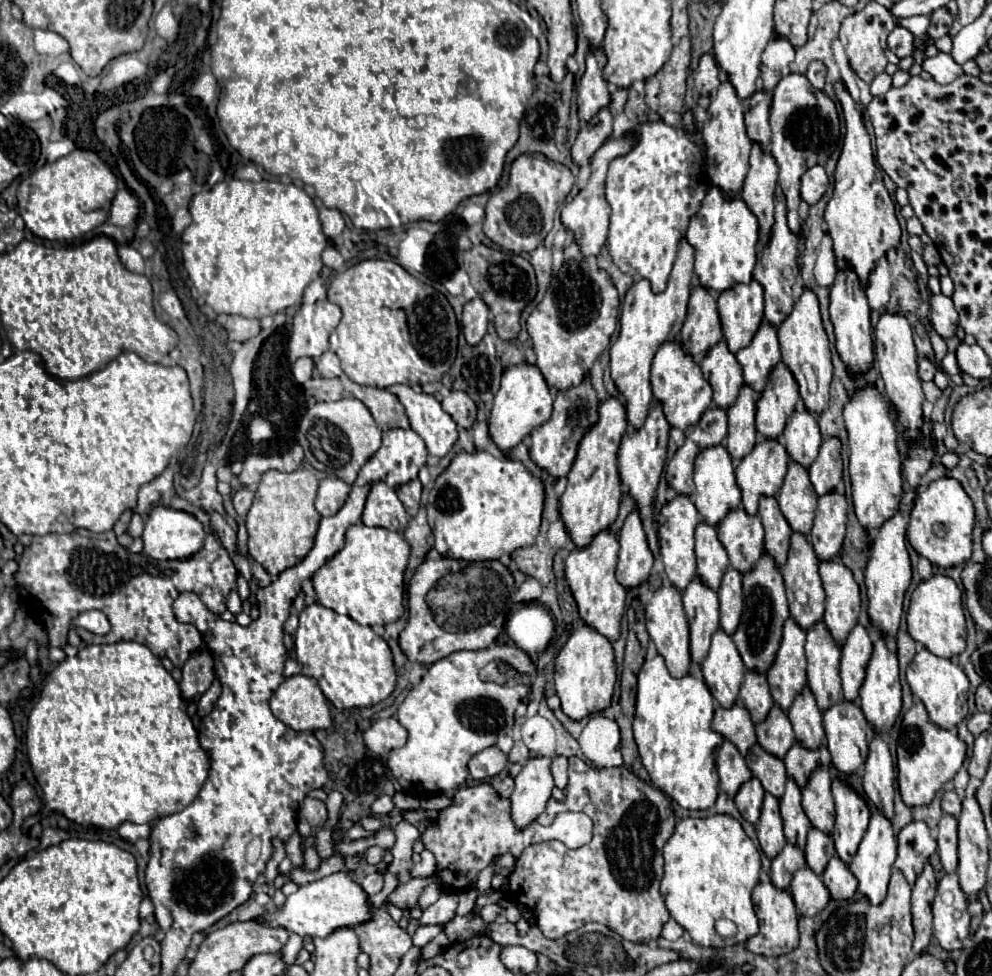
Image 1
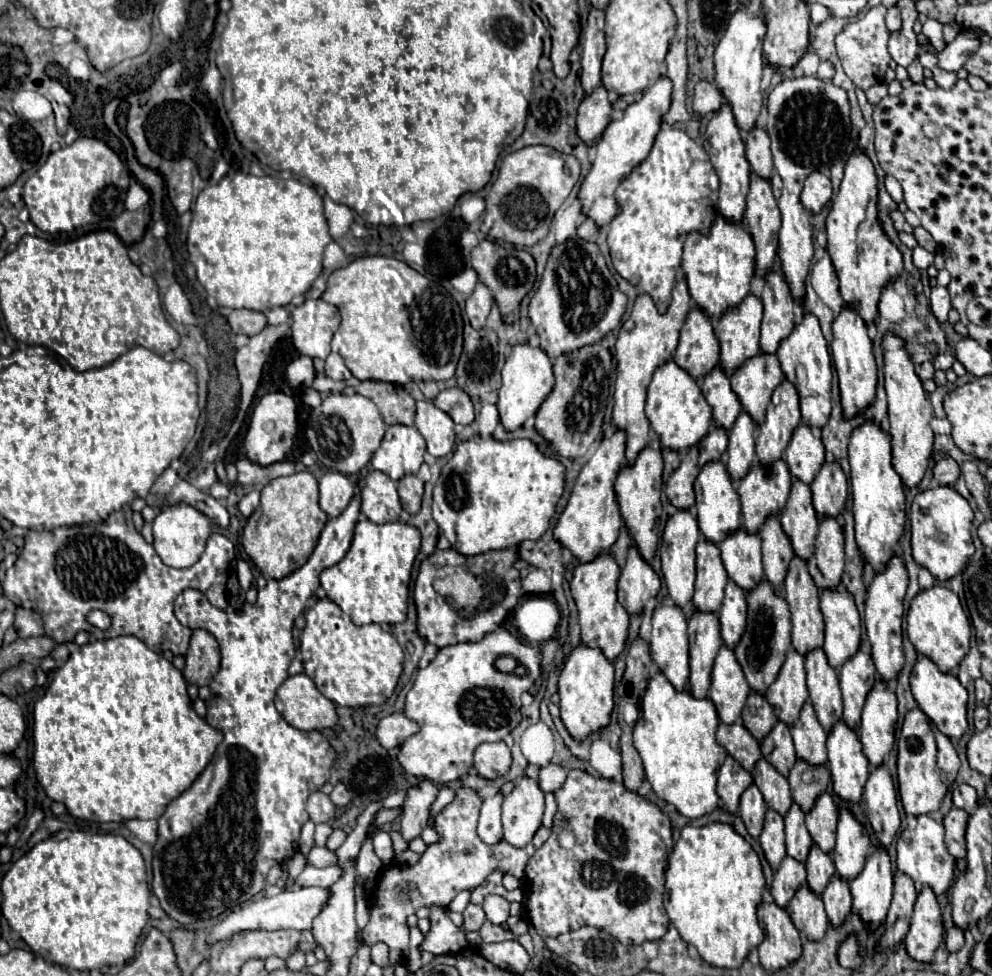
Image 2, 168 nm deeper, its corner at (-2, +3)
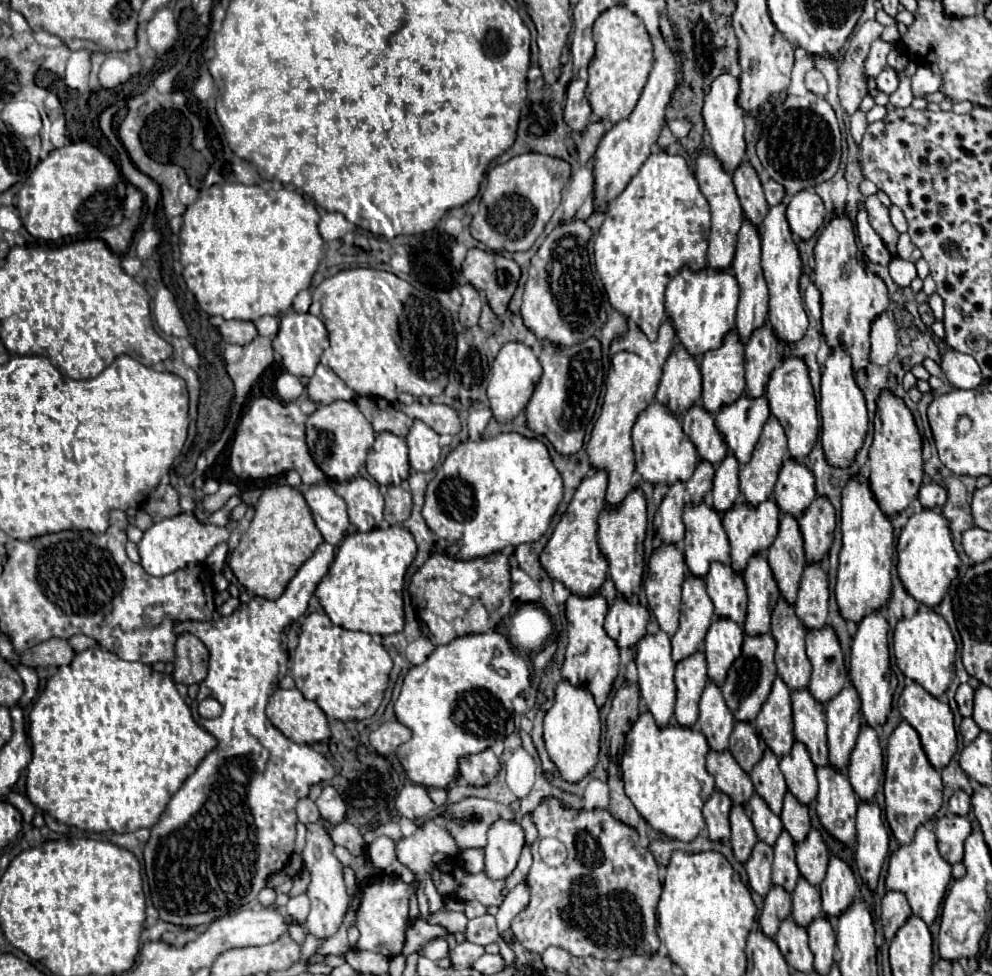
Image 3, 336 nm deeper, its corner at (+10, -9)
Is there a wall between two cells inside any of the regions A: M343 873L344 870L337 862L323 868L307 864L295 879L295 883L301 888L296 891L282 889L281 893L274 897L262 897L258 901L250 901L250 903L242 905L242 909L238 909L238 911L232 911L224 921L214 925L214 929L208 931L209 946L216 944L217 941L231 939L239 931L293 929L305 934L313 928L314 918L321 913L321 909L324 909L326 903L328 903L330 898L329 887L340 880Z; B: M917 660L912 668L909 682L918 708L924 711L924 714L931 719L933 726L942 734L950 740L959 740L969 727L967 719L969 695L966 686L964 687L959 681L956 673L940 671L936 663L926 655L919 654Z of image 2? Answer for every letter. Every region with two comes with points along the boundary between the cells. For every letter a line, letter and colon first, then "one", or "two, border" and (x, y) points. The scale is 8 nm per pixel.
A: two, border (301, 888), (303, 886), (317, 885), (328, 889)
B: one

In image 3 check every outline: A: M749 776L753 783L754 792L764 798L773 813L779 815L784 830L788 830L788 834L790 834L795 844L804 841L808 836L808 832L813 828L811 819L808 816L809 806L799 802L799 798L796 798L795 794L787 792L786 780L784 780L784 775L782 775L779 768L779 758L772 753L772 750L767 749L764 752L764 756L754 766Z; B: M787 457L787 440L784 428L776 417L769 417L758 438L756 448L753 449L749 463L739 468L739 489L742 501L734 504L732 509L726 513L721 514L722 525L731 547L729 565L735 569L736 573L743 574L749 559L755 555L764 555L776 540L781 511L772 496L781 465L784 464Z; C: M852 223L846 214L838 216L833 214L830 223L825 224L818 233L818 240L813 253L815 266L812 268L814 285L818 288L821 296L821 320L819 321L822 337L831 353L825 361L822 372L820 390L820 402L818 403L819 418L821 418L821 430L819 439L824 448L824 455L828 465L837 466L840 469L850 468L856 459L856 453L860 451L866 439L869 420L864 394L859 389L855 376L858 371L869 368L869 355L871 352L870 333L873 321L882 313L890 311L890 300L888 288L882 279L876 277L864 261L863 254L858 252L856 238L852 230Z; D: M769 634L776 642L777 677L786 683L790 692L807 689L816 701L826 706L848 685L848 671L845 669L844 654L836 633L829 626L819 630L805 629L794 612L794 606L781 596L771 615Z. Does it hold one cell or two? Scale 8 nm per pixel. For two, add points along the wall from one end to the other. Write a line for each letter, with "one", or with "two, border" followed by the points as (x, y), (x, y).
A: two, border (787, 792), (782, 799), (779, 816)
B: two, border (771, 499), (763, 500), (757, 505), (751, 505), (742, 501)
C: two, border (831, 349), (840, 344), (846, 350), (855, 375)
D: two, border (807, 630), (804, 637), (805, 654), (810, 664), (807, 688)

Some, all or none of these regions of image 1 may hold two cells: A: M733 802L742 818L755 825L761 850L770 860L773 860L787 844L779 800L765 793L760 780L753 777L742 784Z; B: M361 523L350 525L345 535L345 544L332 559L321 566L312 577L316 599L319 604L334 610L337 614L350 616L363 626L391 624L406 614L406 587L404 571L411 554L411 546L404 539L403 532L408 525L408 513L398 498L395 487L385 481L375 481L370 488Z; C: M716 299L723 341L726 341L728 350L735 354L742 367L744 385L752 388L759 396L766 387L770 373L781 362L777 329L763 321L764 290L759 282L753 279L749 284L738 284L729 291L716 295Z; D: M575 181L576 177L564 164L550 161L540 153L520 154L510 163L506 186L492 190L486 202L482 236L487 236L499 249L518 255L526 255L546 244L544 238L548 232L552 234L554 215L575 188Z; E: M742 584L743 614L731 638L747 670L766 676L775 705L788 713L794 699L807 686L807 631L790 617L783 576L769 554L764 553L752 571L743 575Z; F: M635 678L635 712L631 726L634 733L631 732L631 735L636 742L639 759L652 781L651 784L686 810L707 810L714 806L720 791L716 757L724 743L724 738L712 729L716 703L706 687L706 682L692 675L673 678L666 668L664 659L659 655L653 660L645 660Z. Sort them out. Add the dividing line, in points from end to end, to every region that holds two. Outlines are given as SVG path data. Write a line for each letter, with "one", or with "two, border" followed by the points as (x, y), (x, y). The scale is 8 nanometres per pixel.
A: two, border (765, 793), (759, 817), (755, 824)
B: two, border (361, 523), (385, 527), (402, 533)
C: two, border (763, 321), (751, 341), (735, 355)
D: one
E: two, border (790, 617), (782, 626), (781, 642), (773, 662), (765, 675)
F: one

